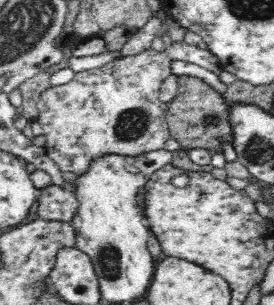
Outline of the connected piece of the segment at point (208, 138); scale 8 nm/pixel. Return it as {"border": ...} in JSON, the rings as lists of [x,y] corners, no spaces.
{"border":[[[189,76],[178,77],[178,92],[167,103],[166,123],[169,135],[176,139],[182,149],[207,149],[215,155],[223,151],[223,145],[229,143],[235,147],[236,132],[233,121],[233,102],[230,102],[220,89],[204,83],[201,79]]]}

